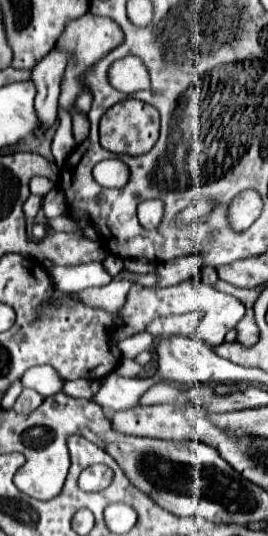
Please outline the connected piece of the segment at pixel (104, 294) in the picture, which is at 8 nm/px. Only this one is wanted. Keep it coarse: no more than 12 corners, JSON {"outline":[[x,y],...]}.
{"outline":[[111,281],[79,295],[91,307],[117,313],[131,281]]}

